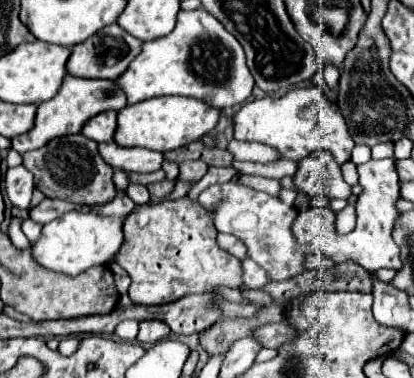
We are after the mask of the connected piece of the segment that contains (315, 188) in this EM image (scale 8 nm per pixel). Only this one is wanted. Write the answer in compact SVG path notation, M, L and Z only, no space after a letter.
M313 151L311 155L299 161L299 169L293 177L293 183L299 191L307 193L309 197L325 195L329 199L341 197L349 199L351 187L343 181L341 167L331 155L331 151Z

